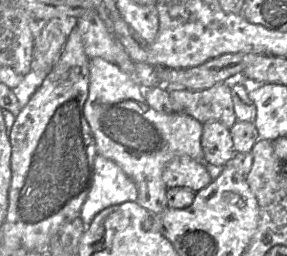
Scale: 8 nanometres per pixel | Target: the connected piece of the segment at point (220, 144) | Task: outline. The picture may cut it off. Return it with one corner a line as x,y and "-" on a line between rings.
219,121
203,124
201,144
205,160
215,166
224,167
235,155
231,133

